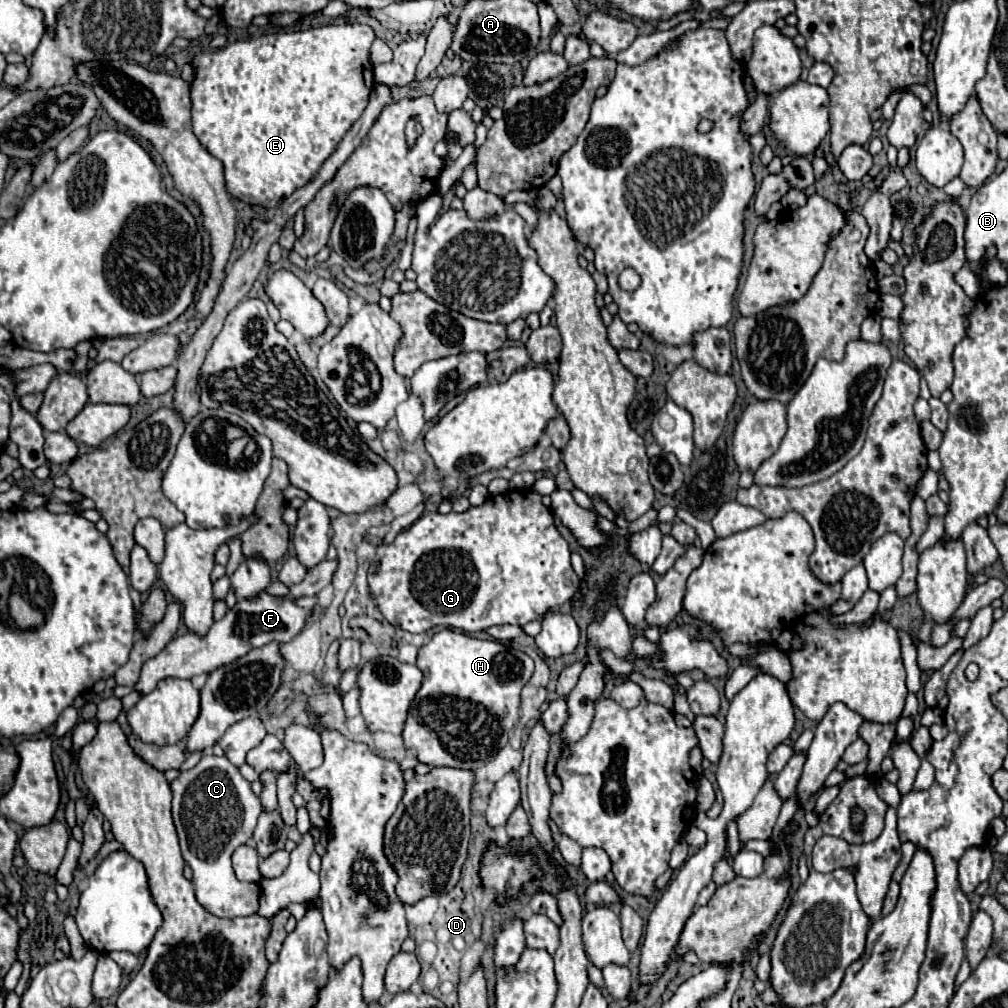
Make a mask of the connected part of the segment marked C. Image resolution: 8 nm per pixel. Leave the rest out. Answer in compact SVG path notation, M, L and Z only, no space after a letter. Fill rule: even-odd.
M205 754L199 764L187 772L181 772L179 778L171 782L173 792L173 820L181 842L183 860L193 868L193 888L197 902L211 914L219 918L235 918L235 916L249 916L259 910L259 888L251 882L237 880L231 868L231 854L237 846L245 844L255 830L257 818L261 814L261 802L253 794L251 784L239 774L239 768L233 766L225 756Z

